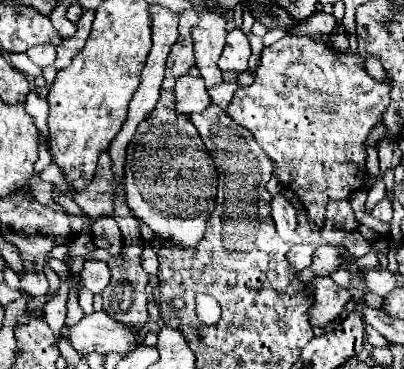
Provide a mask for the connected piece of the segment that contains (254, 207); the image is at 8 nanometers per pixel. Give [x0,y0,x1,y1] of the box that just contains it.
[190,104,274,230]

